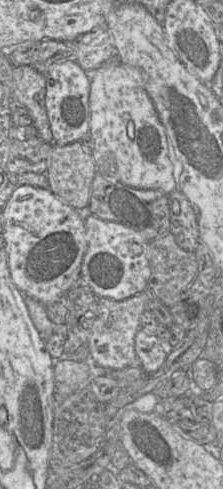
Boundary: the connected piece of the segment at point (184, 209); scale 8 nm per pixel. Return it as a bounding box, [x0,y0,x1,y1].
[167,189,199,252]

